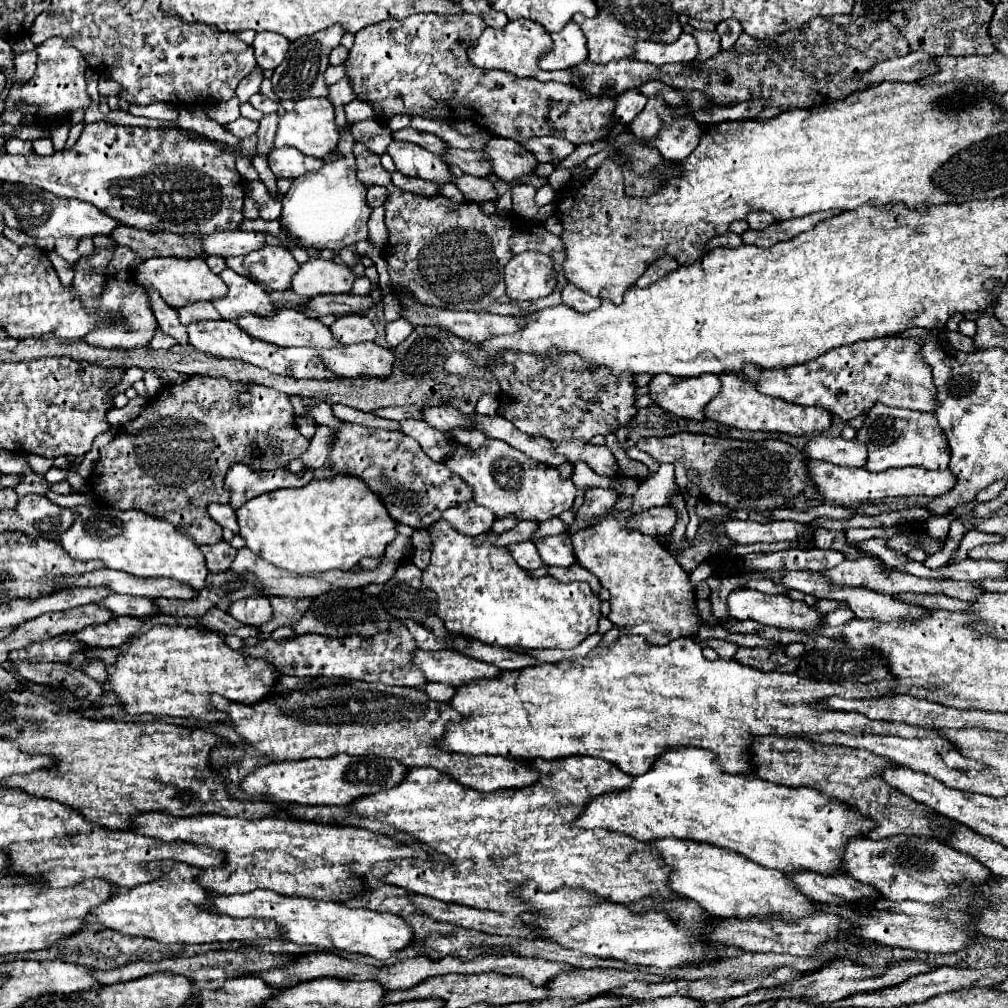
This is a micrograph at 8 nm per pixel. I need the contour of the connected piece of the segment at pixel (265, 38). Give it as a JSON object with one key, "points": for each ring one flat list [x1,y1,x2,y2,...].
{"points":[[269,32,257,34,253,48,255,48,257,64,263,70,273,70,285,60,285,54,289,50,289,40,283,38,281,34,269,34]]}

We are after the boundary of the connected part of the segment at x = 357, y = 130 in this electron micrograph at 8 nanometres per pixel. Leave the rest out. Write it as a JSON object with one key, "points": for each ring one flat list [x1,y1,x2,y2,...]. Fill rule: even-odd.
{"points":[[371,120,371,122,361,122,361,124,353,124,351,126,351,132,355,136,355,142,361,142,365,144,373,154,381,156,385,154,387,146,391,144,391,130,381,124,379,120]]}

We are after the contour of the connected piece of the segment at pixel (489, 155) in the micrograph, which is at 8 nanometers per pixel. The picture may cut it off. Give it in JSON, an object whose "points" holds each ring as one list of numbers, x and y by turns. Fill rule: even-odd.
{"points":[[491,138,481,152,485,154,485,160,491,164,493,174,505,182,511,182,527,172,533,172,537,160,519,146,515,140,507,138]]}

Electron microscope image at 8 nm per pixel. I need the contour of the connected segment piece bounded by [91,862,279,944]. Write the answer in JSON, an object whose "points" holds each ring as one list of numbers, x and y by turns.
{"points":[[171,862,169,870,153,882,139,884,131,890,115,890,111,898,91,910,97,922,105,928,117,930,129,936,153,938,161,944,211,944,229,940,255,940,255,938,279,938,275,922,259,920,259,932,255,918,219,918,217,914,207,914,201,906,207,902,207,894,195,882,195,866,183,862]]}

